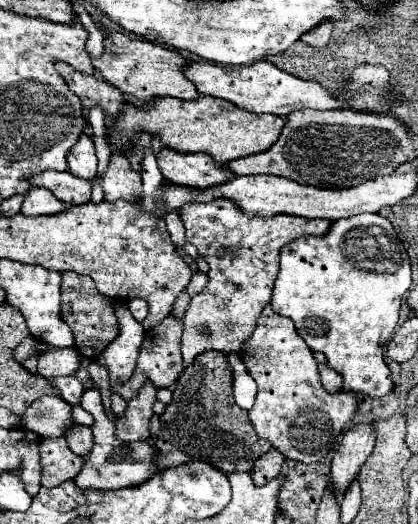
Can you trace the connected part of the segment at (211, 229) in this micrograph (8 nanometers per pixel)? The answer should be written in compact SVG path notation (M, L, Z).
M216 199L208 203L190 201L188 205L182 205L180 219L186 227L186 241L196 245L200 257L206 259L210 265L208 271L208 285L204 291L196 297L192 297L186 313L184 313L184 335L182 335L182 355L184 365L190 365L196 355L208 349L216 349L222 353L242 353L242 345L246 339L254 333L256 321L262 313L262 309L270 303L272 287L278 275L278 257L280 249L300 237L322 237L328 233L332 221L328 219L304 219L304 217L288 217L286 213L278 217L248 217L246 213L240 213L236 209L234 201L228 199Z

